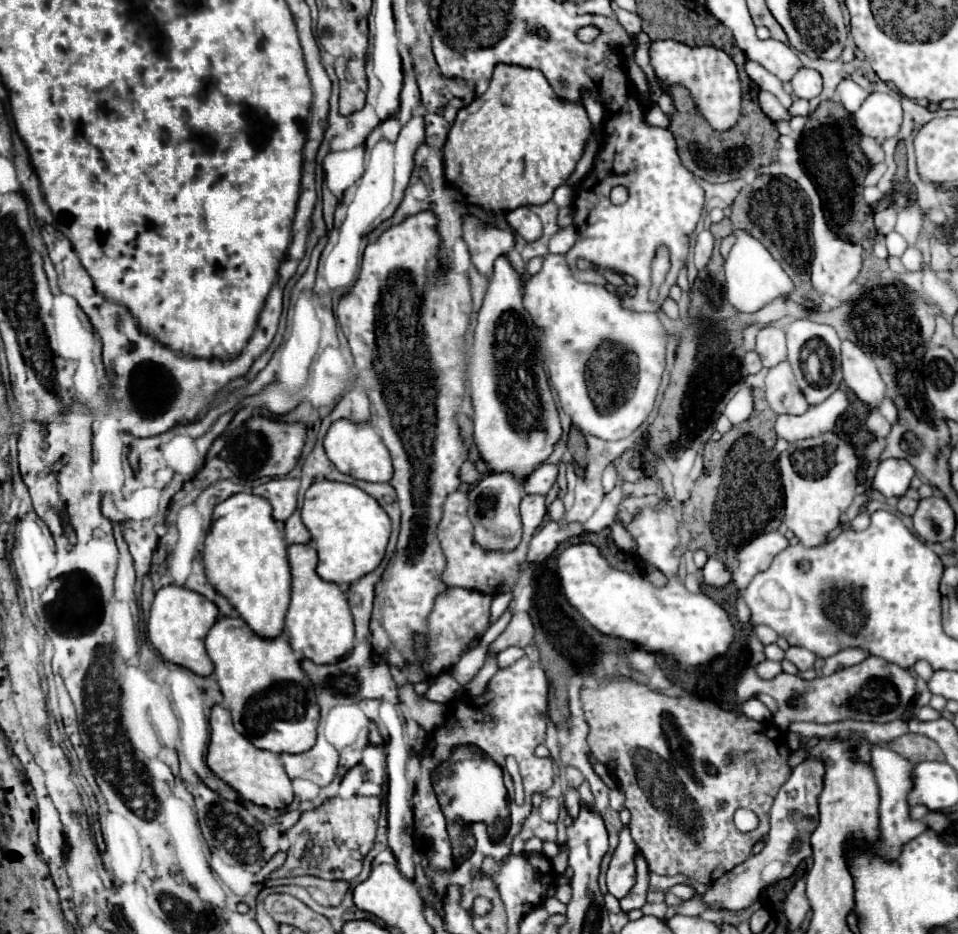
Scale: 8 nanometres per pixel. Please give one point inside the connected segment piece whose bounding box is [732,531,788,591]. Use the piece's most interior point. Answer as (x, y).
(755, 556)

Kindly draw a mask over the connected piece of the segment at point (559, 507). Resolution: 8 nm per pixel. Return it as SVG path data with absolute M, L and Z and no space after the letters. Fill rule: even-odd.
M556 499L554 503L548 505L548 517L558 521L558 523L564 523L564 503L562 503L562 499Z

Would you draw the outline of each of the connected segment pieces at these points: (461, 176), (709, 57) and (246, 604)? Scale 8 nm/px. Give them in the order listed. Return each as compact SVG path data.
M498 65L486 93L476 97L468 107L460 109L454 125L450 127L448 141L444 145L446 177L450 186L461 193L461 202L466 207L504 213L522 205L542 205L550 201L554 189L564 185L566 179L574 173L590 137L592 123L584 105L560 99L546 77L536 69L520 65Z
M678 41L650 43L650 61L664 83L680 83L690 89L698 109L716 131L734 127L740 117L740 79L734 61L716 47L688 47Z
M234 493L220 505L216 505L212 515L212 529L206 535L206 545L202 559L206 567L206 577L210 579L212 587L222 593L230 605L238 611L246 623L250 623L252 631L258 631L258 635L274 637L284 631L284 617L290 605L290 565L288 565L288 543L284 541L284 523L276 521L272 517L272 505L266 497L252 495L252 493Z

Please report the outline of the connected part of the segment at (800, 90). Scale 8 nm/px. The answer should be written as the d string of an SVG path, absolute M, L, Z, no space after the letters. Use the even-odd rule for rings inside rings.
M802 67L802 69L794 75L794 79L792 79L790 83L792 83L794 95L800 97L800 99L808 99L808 101L810 101L810 99L818 97L820 91L822 91L822 77L820 77L820 73L814 71L814 69Z

